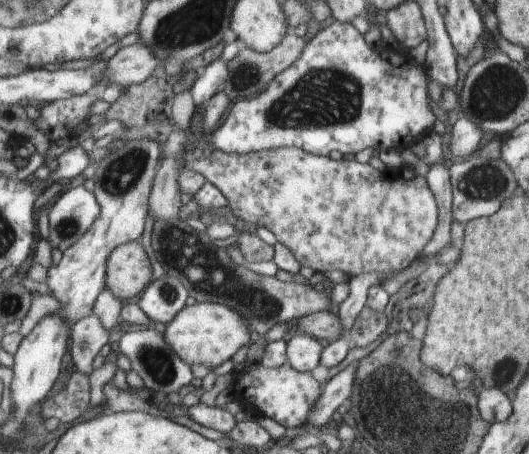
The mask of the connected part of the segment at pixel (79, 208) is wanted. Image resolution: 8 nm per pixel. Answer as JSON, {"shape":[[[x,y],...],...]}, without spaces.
{"shape":[[[77,186],[60,193],[49,206],[48,247],[64,251],[82,237],[98,217],[99,205],[94,194]]]}

